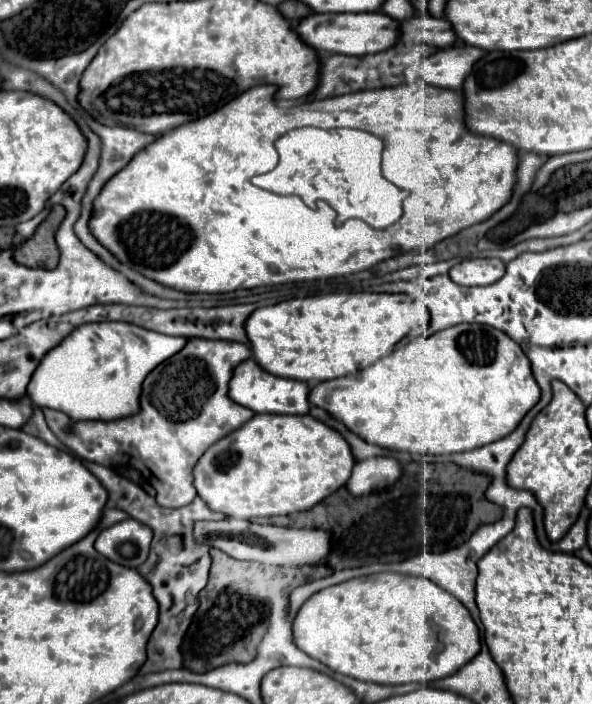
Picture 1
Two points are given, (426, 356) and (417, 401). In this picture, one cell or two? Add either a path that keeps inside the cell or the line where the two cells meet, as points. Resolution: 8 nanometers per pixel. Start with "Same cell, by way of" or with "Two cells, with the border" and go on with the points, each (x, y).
Same cell, by way of (413, 402)

